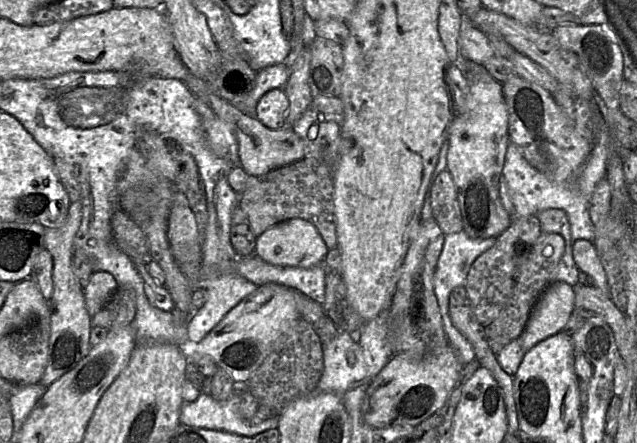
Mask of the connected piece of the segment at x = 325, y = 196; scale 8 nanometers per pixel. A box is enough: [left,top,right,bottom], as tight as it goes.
[239,158,337,249]

